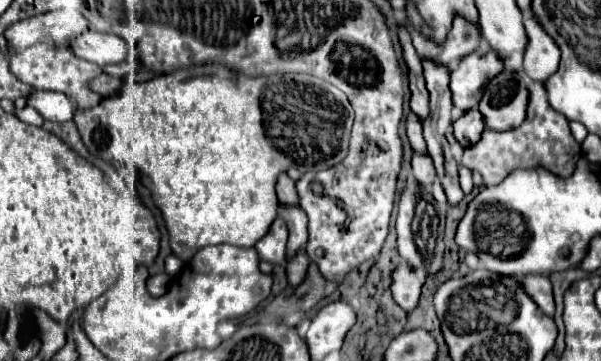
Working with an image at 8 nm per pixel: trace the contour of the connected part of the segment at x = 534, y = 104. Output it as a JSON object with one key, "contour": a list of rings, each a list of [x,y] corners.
{"contour":[[[529,81],[529,109],[527,117],[521,127],[504,132],[485,129],[481,139],[467,147],[463,153],[463,165],[471,171],[479,171],[485,185],[497,185],[507,173],[517,167],[537,167],[543,165],[545,169],[567,177],[573,173],[577,159],[581,157],[581,145],[573,139],[569,131],[569,121],[565,115],[557,113],[545,93],[545,85],[541,81]]]}

